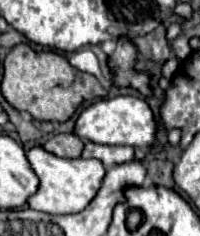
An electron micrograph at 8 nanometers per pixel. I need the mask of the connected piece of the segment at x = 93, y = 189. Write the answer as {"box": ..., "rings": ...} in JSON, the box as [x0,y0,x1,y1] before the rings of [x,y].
{"box":[28,146,106,214],"rings":[[[42,146],[30,148],[28,160],[30,160],[30,166],[40,180],[40,188],[28,200],[28,206],[32,210],[46,212],[46,214],[76,214],[76,212],[82,212],[94,200],[94,194],[98,194],[98,186],[102,186],[102,178],[106,174],[102,162],[98,162],[98,160],[58,158],[54,154],[46,152]]]}

